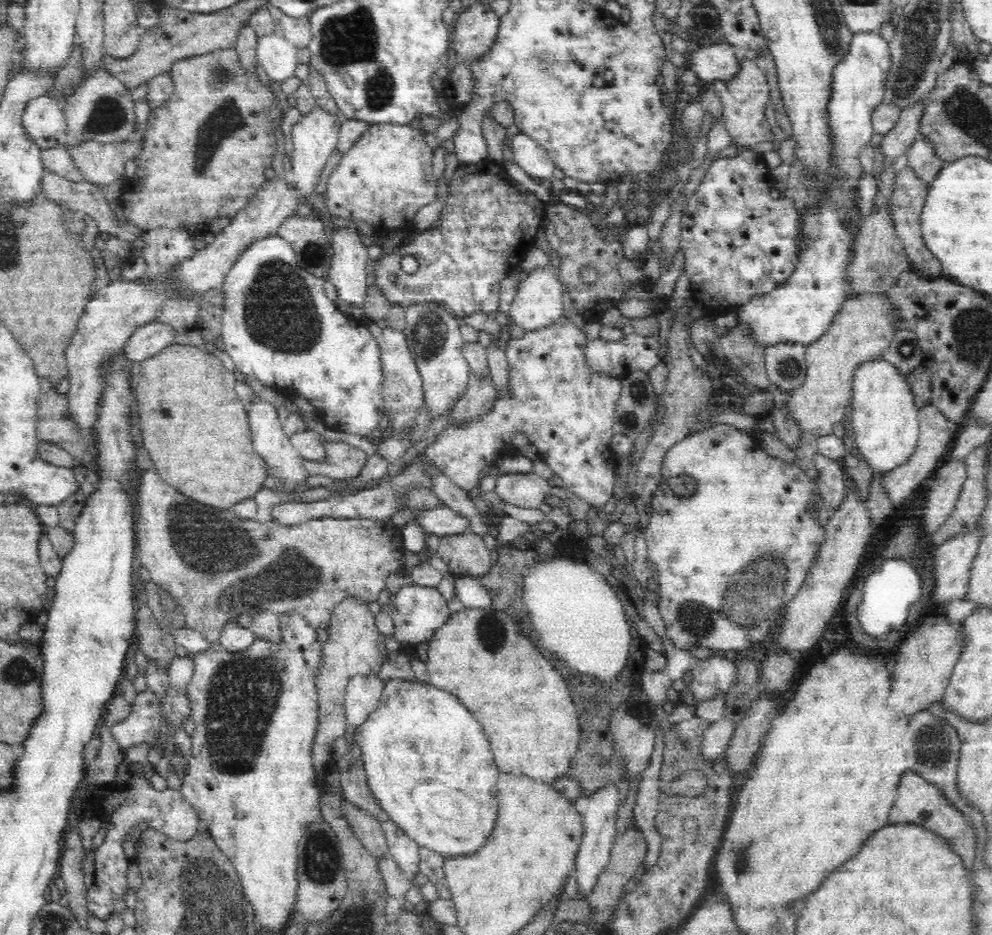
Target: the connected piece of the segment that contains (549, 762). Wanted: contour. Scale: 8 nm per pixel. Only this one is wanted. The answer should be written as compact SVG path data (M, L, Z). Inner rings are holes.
M464 606L460 610L451 611L448 621L444 622L434 628L432 636L428 640L428 660L426 663L426 672L428 672L429 682L435 684L438 688L443 688L452 694L455 694L468 708L470 712L474 714L474 718L482 724L486 736L488 736L488 742L490 742L490 748L494 752L494 760L496 760L496 766L498 770L506 770L506 772L525 772L534 778L541 778L542 780L548 780L553 782L556 776L564 774L569 770L570 758L576 752L579 742L579 718L576 710L574 710L574 702L570 702L570 690L568 686L564 684L560 672L548 662L548 658L544 658L536 646L526 638L524 628L518 624L518 621L514 621L514 618L508 615L505 610L487 606Z

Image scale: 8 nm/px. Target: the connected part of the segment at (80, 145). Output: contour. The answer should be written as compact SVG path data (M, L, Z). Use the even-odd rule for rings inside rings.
M90 138L78 140L78 142L65 142L64 144L67 154L72 159L76 168L83 174L88 182L98 185L108 185L112 180L122 176L122 168L124 168L124 154L122 154L117 143L102 143Z

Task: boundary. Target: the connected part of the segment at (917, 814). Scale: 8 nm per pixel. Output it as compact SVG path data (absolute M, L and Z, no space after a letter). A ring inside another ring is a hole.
M902 772L898 776L896 798L888 812L886 823L886 827L918 827L924 832L930 832L931 836L942 840L951 853L958 857L958 864L962 865L964 871L968 871L975 860L976 836L974 836L974 830L967 826L964 816L961 812L947 808L946 803L942 803L942 797L938 795L938 791L930 787L930 784L922 782L918 775L911 774L911 772Z

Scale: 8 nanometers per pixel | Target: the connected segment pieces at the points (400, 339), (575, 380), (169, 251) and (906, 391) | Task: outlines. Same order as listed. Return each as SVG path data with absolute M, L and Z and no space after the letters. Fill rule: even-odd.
M368 318L364 321L366 321L368 329L376 337L376 341L382 348L382 361L384 361L383 379L385 380L382 387L382 395L386 400L386 414L390 414L390 429L402 428L412 418L412 414L416 414L417 409L423 402L424 391L421 370L418 369L418 364L414 361L413 353L410 353L404 330L390 325L380 328L374 320L371 321Z
M558 320L554 323L546 324L546 326L526 329L524 330L524 336L510 336L508 338L508 342L506 342L505 348L505 358L507 361L507 376L506 380L502 382L497 388L495 393L495 400L491 401L490 405L483 406L479 412L474 412L472 416L451 416L448 420L446 426L434 436L434 440L430 442L430 444L426 444L426 448L420 452L417 456L414 456L410 462L406 462L406 464L398 466L390 465L387 466L387 470L385 474L378 480L378 484L372 485L371 488L366 488L359 490L355 494L350 493L340 493L335 495L328 495L324 497L322 500L319 500L317 503L307 504L307 505L298 505L296 502L291 503L282 503L281 505L276 505L273 508L272 515L279 514L279 518L281 518L281 522L283 524L292 524L292 522L298 522L298 520L306 520L306 518L310 518L310 516L334 516L334 517L350 517L350 518L358 518L358 517L378 517L378 518L388 518L388 516L392 517L392 514L396 512L404 504L405 500L409 498L410 495L413 494L414 491L418 491L418 493L426 493L426 495L434 495L437 490L437 481L438 478L443 478L447 480L446 482L454 483L454 486L461 488L462 491L472 490L472 488L478 486L479 482L482 480L482 470L484 468L488 468L488 464L492 463L493 460L496 460L496 456L516 456L520 454L518 450L518 446L516 446L516 436L518 434L524 434L524 438L526 438L526 442L528 444L532 444L534 446L534 450L536 450L538 456L543 459L545 462L549 464L554 473L557 473L560 476L560 480L562 480L563 488L573 492L580 499L583 499L590 503L591 505L596 506L598 509L602 508L603 505L608 502L609 498L612 495L612 488L614 486L615 475L617 470L617 460L618 455L612 449L610 449L606 444L611 440L612 432L614 430L614 419L613 414L615 410L615 401L618 399L618 394L620 390L621 381L618 379L610 379L604 376L591 376L586 369L584 363L583 349L586 344L586 336L584 336L583 332L572 323L572 321L563 321Z
M185 227L155 228L143 232L140 238L145 242L140 249L146 268L138 282L158 299L153 320L173 332L184 332L196 324L202 308L202 294L195 286L187 284L185 278L181 276L181 266L188 259L193 259L198 251L194 247L194 241Z
M882 357L864 360L850 377L852 416L848 421L855 432L858 448L880 471L902 464L918 438L917 411L909 382L894 364Z

